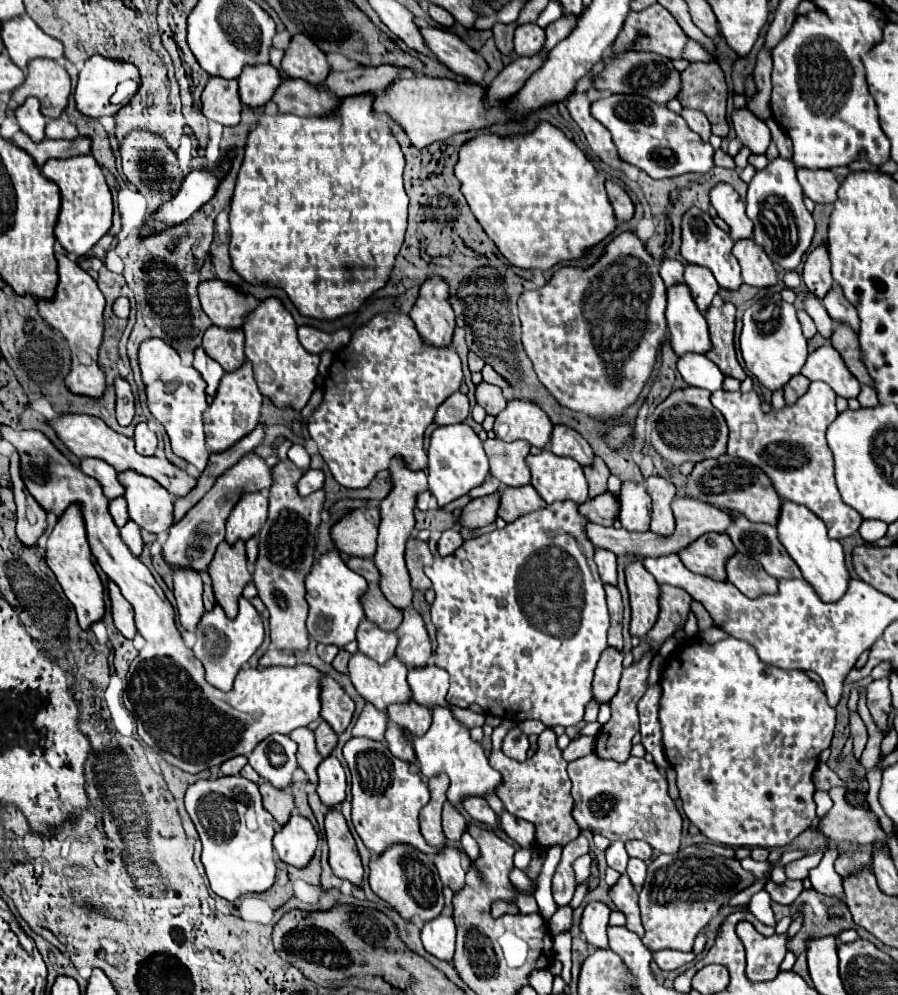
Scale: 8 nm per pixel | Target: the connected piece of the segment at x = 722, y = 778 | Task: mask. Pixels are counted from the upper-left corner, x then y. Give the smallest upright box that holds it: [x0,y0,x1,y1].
[660,638,836,848]

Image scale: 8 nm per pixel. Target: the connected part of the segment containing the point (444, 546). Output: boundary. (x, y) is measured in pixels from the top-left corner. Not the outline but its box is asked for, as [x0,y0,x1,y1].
[438,530,462,556]

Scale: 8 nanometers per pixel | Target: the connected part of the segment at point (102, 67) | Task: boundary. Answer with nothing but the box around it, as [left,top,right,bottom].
[76,54,138,118]

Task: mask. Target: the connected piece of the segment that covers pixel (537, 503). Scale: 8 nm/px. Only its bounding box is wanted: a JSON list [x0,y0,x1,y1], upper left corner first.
[498,484,546,522]

